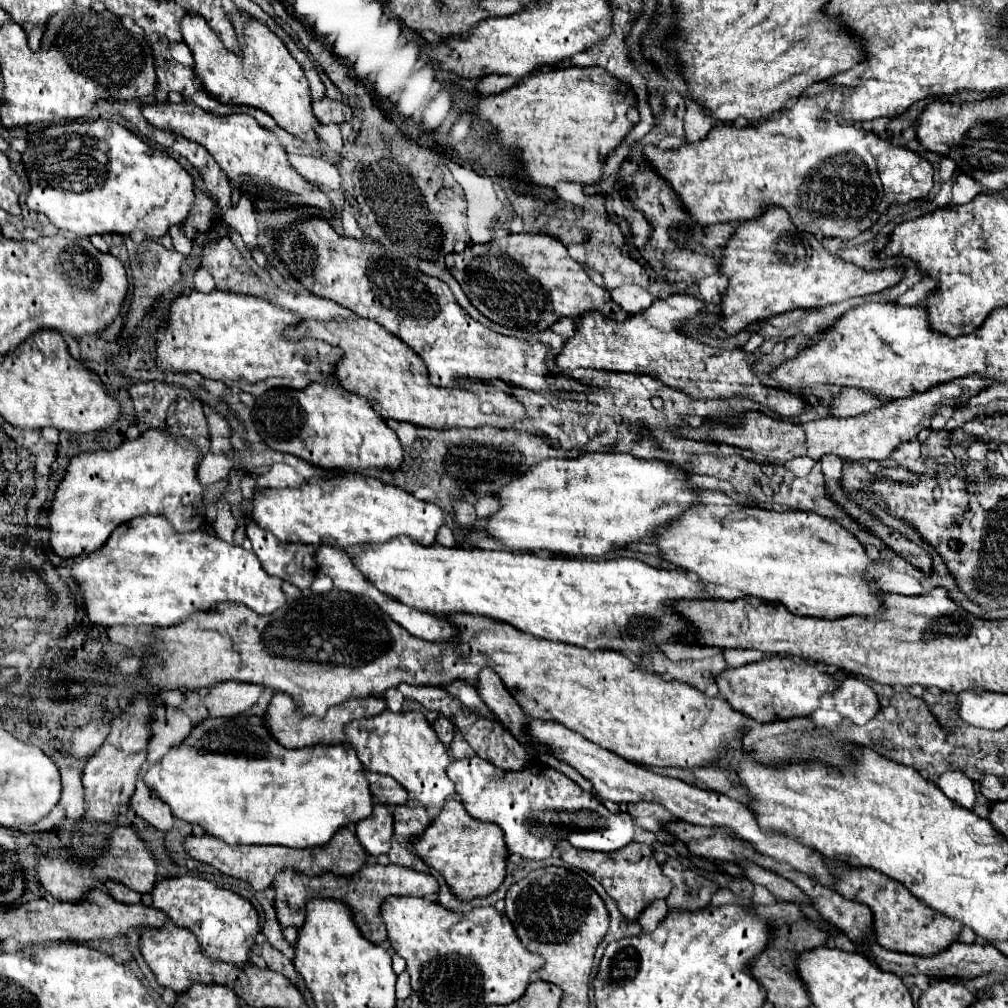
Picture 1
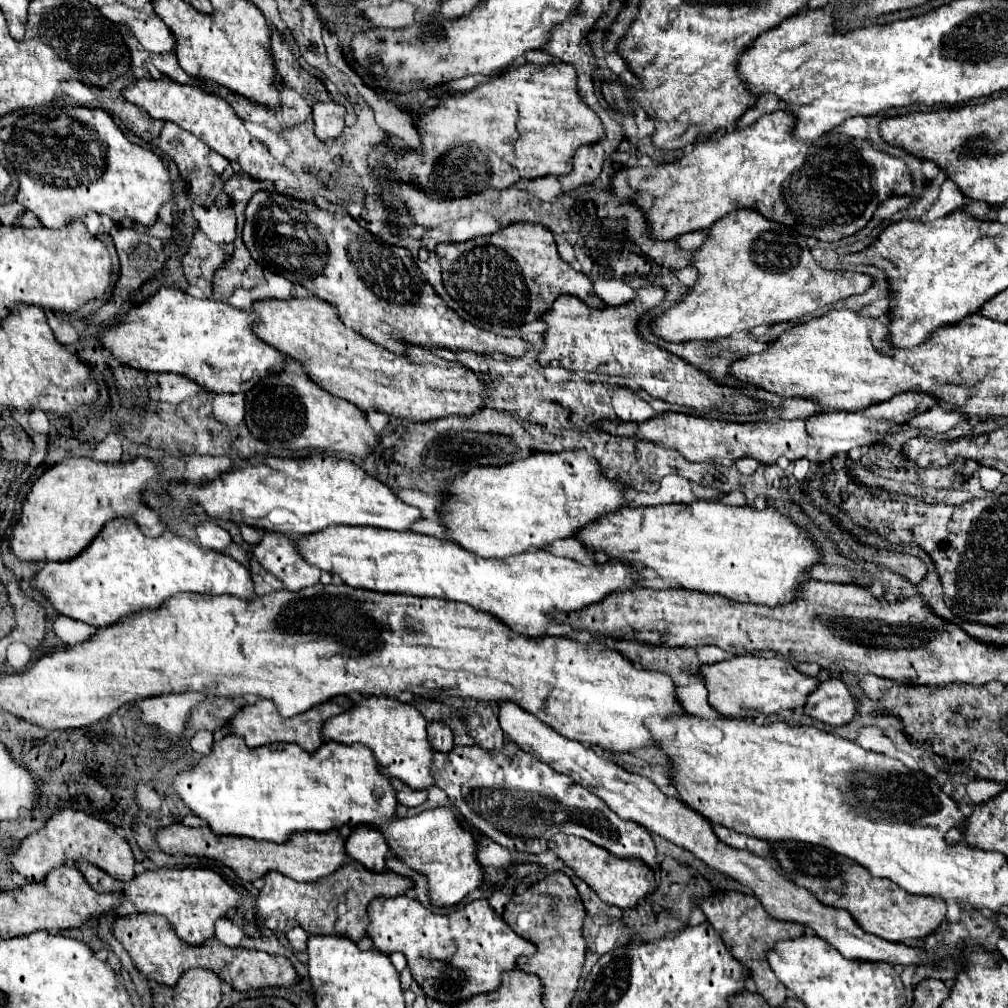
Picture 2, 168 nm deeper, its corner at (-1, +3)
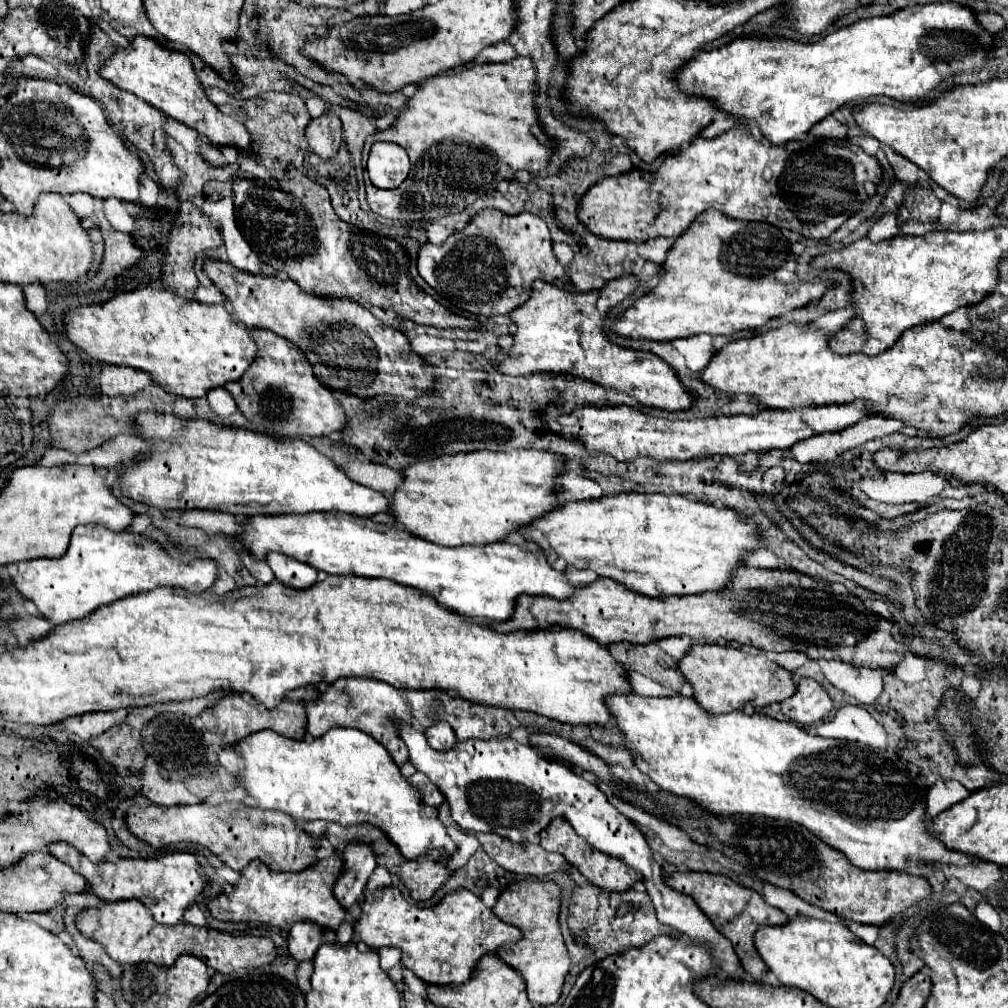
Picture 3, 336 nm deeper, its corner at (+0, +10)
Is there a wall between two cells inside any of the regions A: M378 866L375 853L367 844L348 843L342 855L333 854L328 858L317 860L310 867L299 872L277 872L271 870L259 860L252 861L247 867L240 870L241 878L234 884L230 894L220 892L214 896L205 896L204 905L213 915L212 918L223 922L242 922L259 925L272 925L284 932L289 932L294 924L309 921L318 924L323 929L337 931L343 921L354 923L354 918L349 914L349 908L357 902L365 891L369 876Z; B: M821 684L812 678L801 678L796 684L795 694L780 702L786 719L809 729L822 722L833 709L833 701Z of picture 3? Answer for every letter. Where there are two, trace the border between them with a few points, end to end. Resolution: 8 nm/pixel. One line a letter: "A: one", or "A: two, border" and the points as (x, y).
A: two, border (340, 855), (342, 865), (332, 885), (332, 893), (336, 900), (348, 910)
B: one

